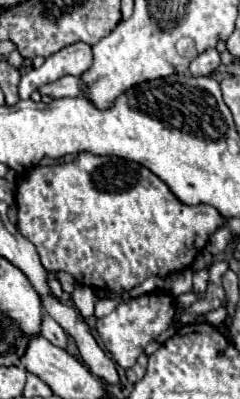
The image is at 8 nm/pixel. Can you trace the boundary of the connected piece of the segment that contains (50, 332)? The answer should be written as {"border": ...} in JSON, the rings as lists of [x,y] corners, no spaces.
{"border":[[[45,313],[45,317],[43,317],[41,335],[43,335],[45,339],[49,339],[53,345],[61,347],[61,349],[67,349],[67,347],[69,347],[69,337],[67,337],[65,331],[61,329],[61,325],[59,325],[55,319],[51,319],[47,313]]]}

